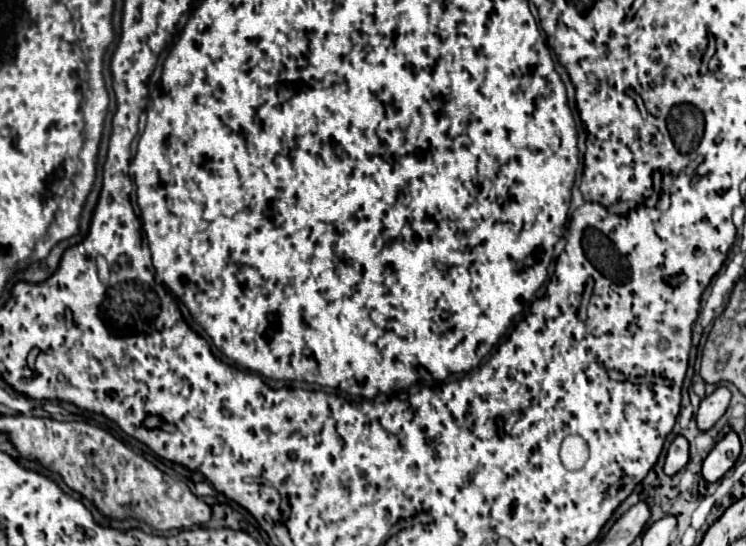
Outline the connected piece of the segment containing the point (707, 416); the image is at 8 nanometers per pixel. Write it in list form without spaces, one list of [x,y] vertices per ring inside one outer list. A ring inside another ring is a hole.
[[[718,387],[712,395],[704,397],[700,403],[700,409],[696,413],[696,423],[700,431],[708,431],[712,429],[718,419],[726,413],[730,405],[730,391],[726,387]]]

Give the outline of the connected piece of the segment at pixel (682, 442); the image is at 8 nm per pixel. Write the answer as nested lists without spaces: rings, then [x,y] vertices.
[[[676,437],[666,453],[666,463],[664,463],[664,473],[666,475],[676,475],[680,469],[686,467],[688,463],[688,441],[686,437]]]

